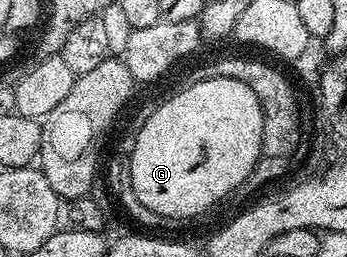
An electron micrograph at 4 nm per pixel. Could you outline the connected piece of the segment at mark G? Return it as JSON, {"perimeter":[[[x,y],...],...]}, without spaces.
{"perimeter":[[[200,78],[189,84],[191,86],[186,86],[179,94],[172,95],[167,102],[162,100],[157,103],[152,116],[149,116],[147,122],[140,127],[139,134],[136,136],[135,148],[131,152],[132,188],[135,189],[140,204],[144,204],[144,208],[156,212],[159,219],[162,220],[166,220],[166,218],[194,218],[197,214],[204,213],[209,206],[216,205],[225,194],[232,193],[236,188],[238,190],[253,171],[258,159],[263,157],[262,129],[264,128],[264,120],[262,119],[262,109],[260,108],[260,100],[256,100],[256,92],[252,92],[252,88],[248,88],[248,84],[240,84],[240,80],[232,80],[231,78]]]}

